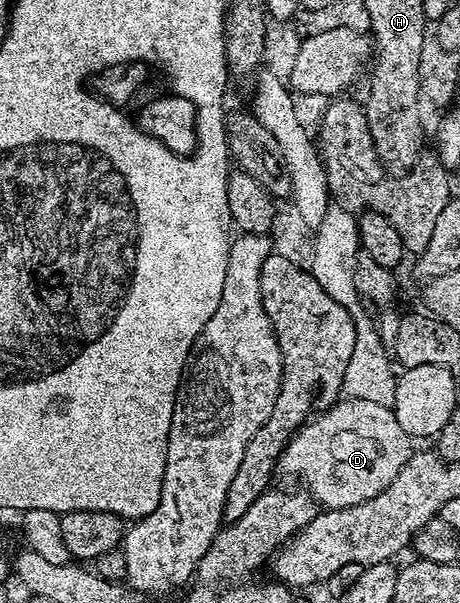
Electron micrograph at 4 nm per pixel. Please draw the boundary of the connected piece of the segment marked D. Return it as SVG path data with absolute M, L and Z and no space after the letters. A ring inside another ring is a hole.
M350 398L345 402L339 402L333 408L323 411L318 421L315 419L307 423L304 428L304 433L306 432L307 438L310 439L307 466L318 488L317 499L326 503L325 507L330 510L351 508L368 498L376 498L376 494L383 492L396 478L396 474L400 474L400 470L410 461L412 455L412 437L401 428L393 407L385 408L377 399Z

